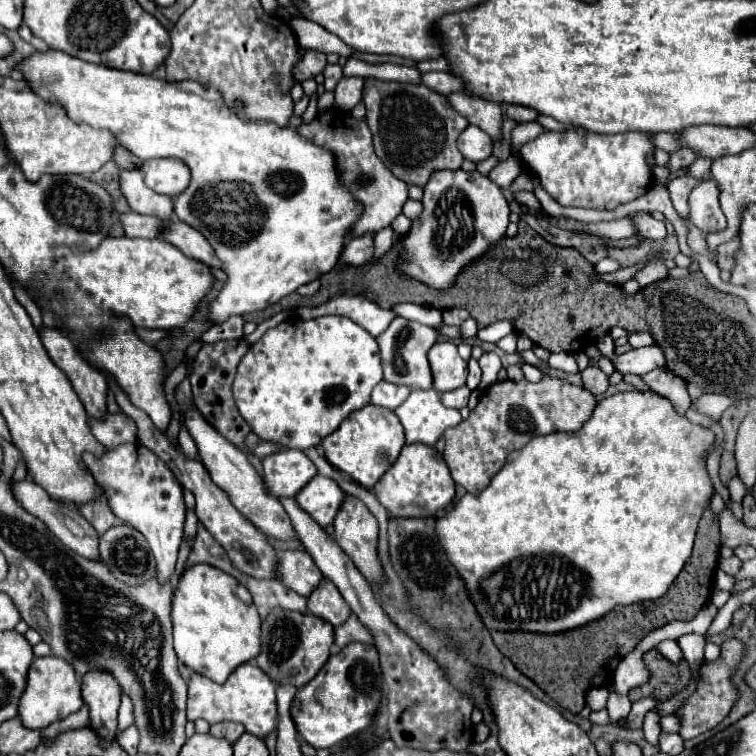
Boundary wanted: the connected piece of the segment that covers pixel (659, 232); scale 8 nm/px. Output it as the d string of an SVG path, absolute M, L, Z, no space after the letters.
M637 212L635 214L635 224L639 228L639 234L647 240L665 240L667 236L667 230L665 230L665 224L655 220L651 214L645 214L645 212Z

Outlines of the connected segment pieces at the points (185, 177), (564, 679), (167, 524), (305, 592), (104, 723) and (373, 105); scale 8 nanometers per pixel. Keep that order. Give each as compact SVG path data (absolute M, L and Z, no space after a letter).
M159 158L143 164L145 184L165 196L179 196L189 184L189 168L181 160Z
M707 508L693 546L693 554L677 576L677 598L675 592L667 592L663 598L645 600L625 608L615 608L599 620L585 626L557 632L557 634L535 634L535 632L491 632L495 646L503 656L507 656L519 672L531 678L547 696L551 696L559 706L579 714L579 694L595 686L605 686L607 678L613 674L617 660L635 648L635 644L647 636L651 630L661 628L673 620L689 622L695 618L699 608L703 608L711 598L711 588L715 586L715 570L719 562L719 522Z
M139 442L107 450L101 458L93 458L91 454L85 454L83 458L87 468L93 472L95 480L103 486L115 516L121 518L125 524L137 528L147 538L151 552L157 560L157 580L161 584L171 580L175 574L175 562L185 522L183 492L175 474L167 468L163 460L159 460Z
M305 550L279 552L277 570L281 574L279 580L301 596L309 596L321 584L323 578L321 570Z
M87 672L81 684L83 702L89 706L89 728L105 740L113 740L119 710L119 684L111 674Z
M365 78L363 102L367 106L367 124L373 134L375 154L397 178L409 186L425 186L437 170L459 170L463 156L455 142L467 128L467 120L447 104L445 96L423 84L413 86Z

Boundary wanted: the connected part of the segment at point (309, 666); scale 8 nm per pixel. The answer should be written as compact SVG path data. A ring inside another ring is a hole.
M273 608L261 624L261 654L255 658L255 664L275 684L291 684L301 688L327 662L333 642L333 626L329 626L329 622L325 622L323 618L285 608Z

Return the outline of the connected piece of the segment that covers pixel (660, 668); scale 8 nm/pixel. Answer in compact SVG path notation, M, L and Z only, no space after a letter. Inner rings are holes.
M657 650L645 652L643 660L645 660L645 666L647 666L651 678L649 678L647 684L629 690L631 702L637 702L637 700L649 698L649 696L657 698L659 702L667 702L677 692L687 688L687 684L691 680L689 664L677 664L677 666L673 666Z

